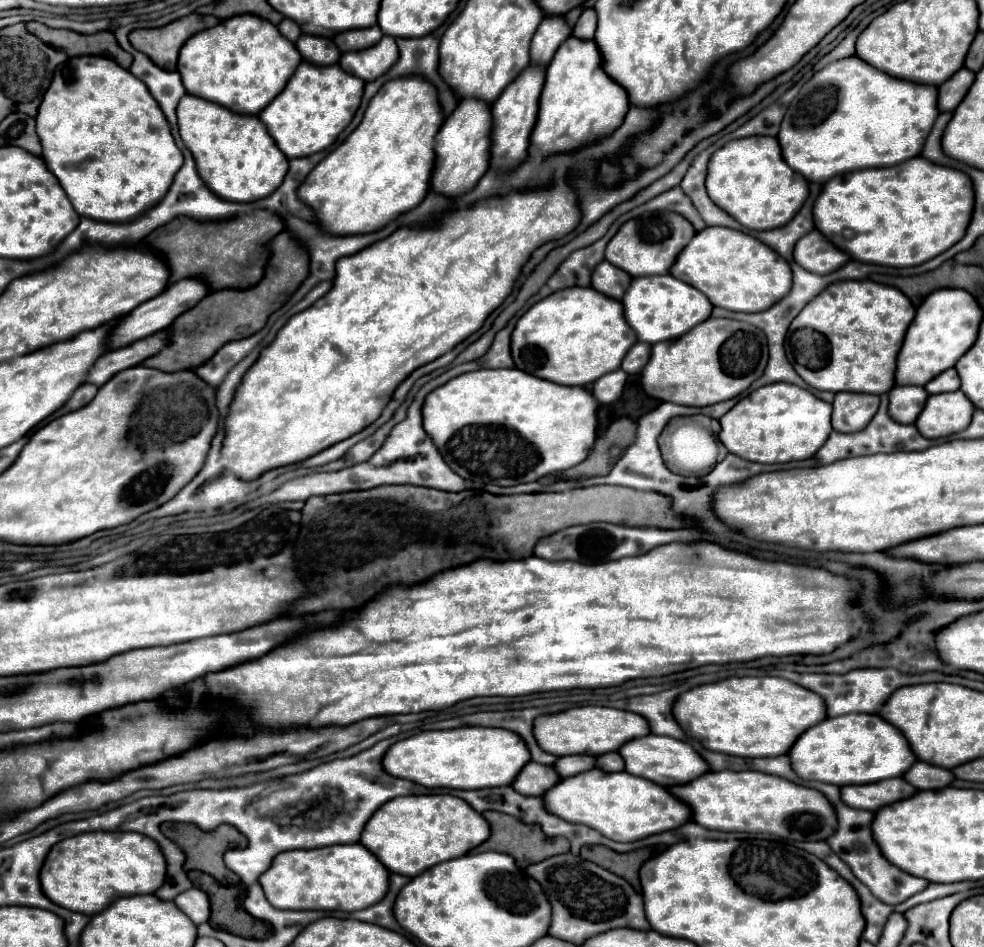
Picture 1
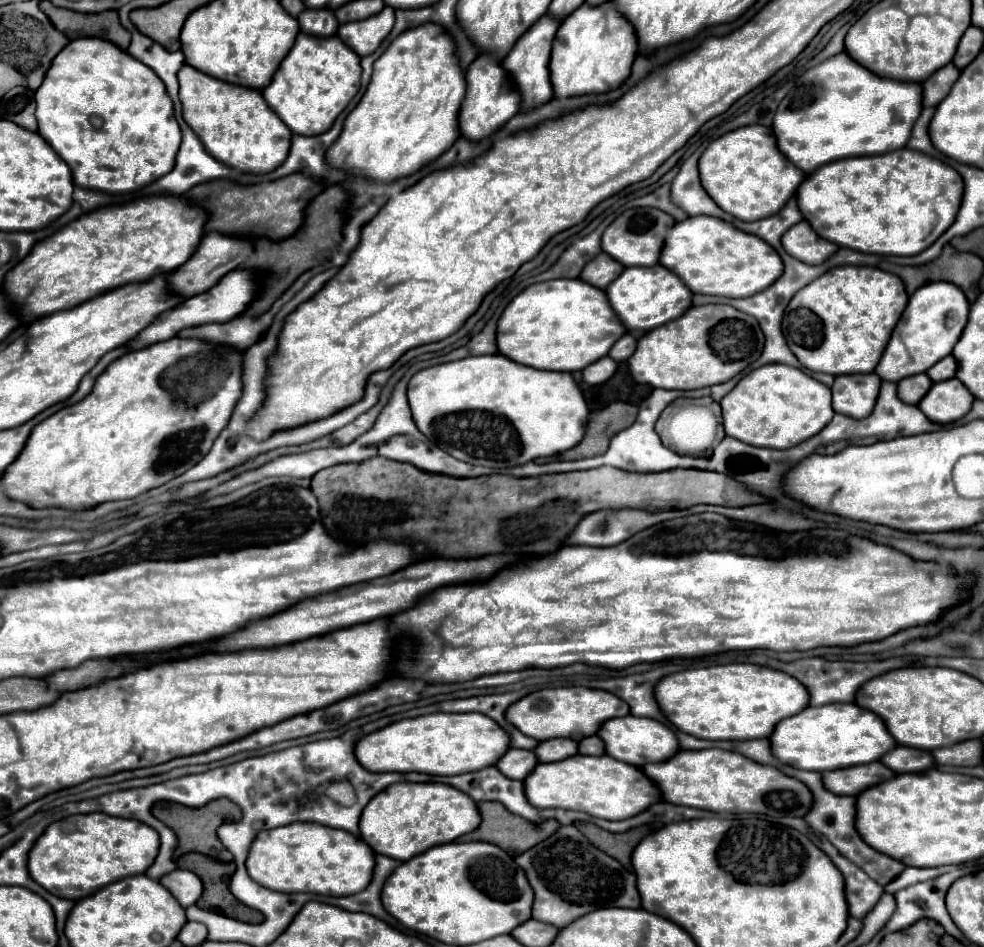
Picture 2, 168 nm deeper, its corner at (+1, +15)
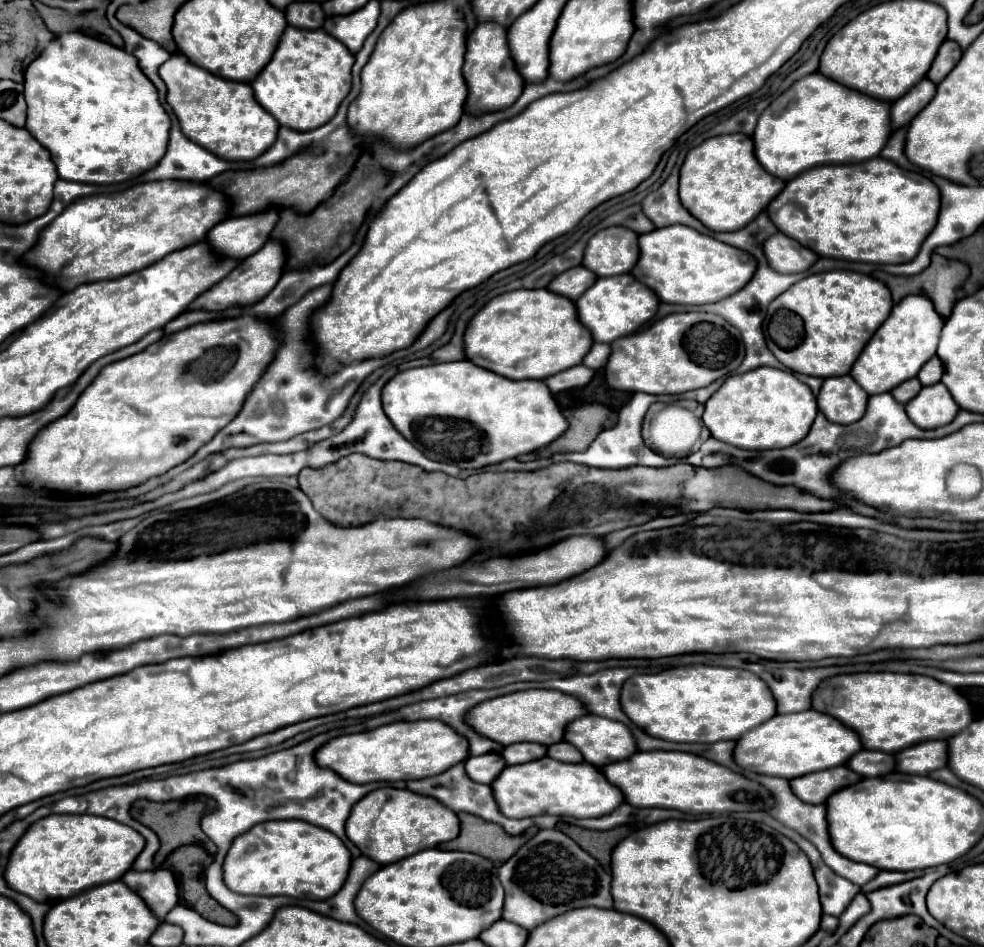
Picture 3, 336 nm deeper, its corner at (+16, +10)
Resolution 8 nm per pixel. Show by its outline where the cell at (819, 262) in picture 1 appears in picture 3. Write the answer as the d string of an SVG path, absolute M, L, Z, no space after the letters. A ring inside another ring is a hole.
M782 232L770 236L764 242L764 254L770 266L782 274L806 272L818 260L816 252L800 246L800 242L796 242L794 238L788 238Z

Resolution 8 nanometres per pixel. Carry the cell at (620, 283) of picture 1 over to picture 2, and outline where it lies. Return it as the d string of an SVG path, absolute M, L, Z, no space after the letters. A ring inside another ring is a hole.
M599 253L593 261L589 261L579 279L597 287L597 289L605 289L611 281L615 281L615 277L619 277L619 273L623 271L623 265L613 261L607 253Z

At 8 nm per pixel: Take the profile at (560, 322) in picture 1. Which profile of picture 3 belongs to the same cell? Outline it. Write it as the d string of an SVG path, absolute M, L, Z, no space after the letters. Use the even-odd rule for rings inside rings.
M512 290L492 298L468 324L466 328L466 358L474 364L492 370L510 380L536 378L544 380L560 370L568 370L572 366L582 364L584 354L592 348L592 334L576 322L576 304L568 302L568 298L560 298L560 294L552 294L550 290Z

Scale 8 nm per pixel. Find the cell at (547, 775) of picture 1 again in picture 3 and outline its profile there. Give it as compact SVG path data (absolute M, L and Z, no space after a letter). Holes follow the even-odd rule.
M472 756L466 760L466 772L474 782L492 784L500 772L506 768L506 762L502 756Z

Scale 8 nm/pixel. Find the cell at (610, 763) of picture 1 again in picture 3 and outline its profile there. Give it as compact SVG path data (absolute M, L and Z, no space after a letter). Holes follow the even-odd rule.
M558 742L548 746L548 756L560 762L582 762L582 754L576 750L576 746L572 746L570 742Z

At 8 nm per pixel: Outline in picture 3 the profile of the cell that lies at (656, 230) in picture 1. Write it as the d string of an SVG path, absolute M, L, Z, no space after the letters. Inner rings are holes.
M610 226L596 232L584 252L584 266L596 276L616 276L630 272L638 262L638 236L626 226Z

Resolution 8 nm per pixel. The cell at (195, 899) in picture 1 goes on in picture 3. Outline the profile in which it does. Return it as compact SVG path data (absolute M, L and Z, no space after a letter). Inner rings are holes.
M128 870L122 876L122 882L126 882L152 908L152 912L160 920L164 920L164 916L178 904L178 884L170 870Z

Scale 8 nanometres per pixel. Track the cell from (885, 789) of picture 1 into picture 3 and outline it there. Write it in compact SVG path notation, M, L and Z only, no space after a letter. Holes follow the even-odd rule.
M836 766L832 770L822 770L816 774L806 774L804 778L792 780L792 790L804 802L824 804L834 792L860 782L862 776L848 766Z

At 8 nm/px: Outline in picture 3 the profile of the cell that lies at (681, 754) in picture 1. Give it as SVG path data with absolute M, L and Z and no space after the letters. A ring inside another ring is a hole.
M596 714L582 716L568 724L564 740L574 744L586 762L602 768L638 752L636 738L622 722L612 722Z

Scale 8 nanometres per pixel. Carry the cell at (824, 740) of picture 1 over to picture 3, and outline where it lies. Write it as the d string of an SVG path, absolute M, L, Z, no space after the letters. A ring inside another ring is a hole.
M806 710L798 714L776 714L768 722L744 734L744 738L736 742L734 760L746 770L792 780L810 772L842 766L858 750L862 750L862 742L854 730L828 714L820 714L818 710Z

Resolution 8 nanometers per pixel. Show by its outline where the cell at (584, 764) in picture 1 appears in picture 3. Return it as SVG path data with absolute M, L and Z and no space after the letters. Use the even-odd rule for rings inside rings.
M512 744L502 750L502 758L512 766L512 764L526 764L544 758L548 748L544 744Z

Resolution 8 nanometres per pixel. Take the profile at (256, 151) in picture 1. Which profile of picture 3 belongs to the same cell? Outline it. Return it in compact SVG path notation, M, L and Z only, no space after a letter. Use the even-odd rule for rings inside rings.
M172 54L164 66L160 66L160 78L168 88L168 104L180 120L184 134L204 146L208 152L224 160L256 160L274 142L278 134L278 122L256 100L250 84L230 82L208 74L206 70L188 62L182 54Z

